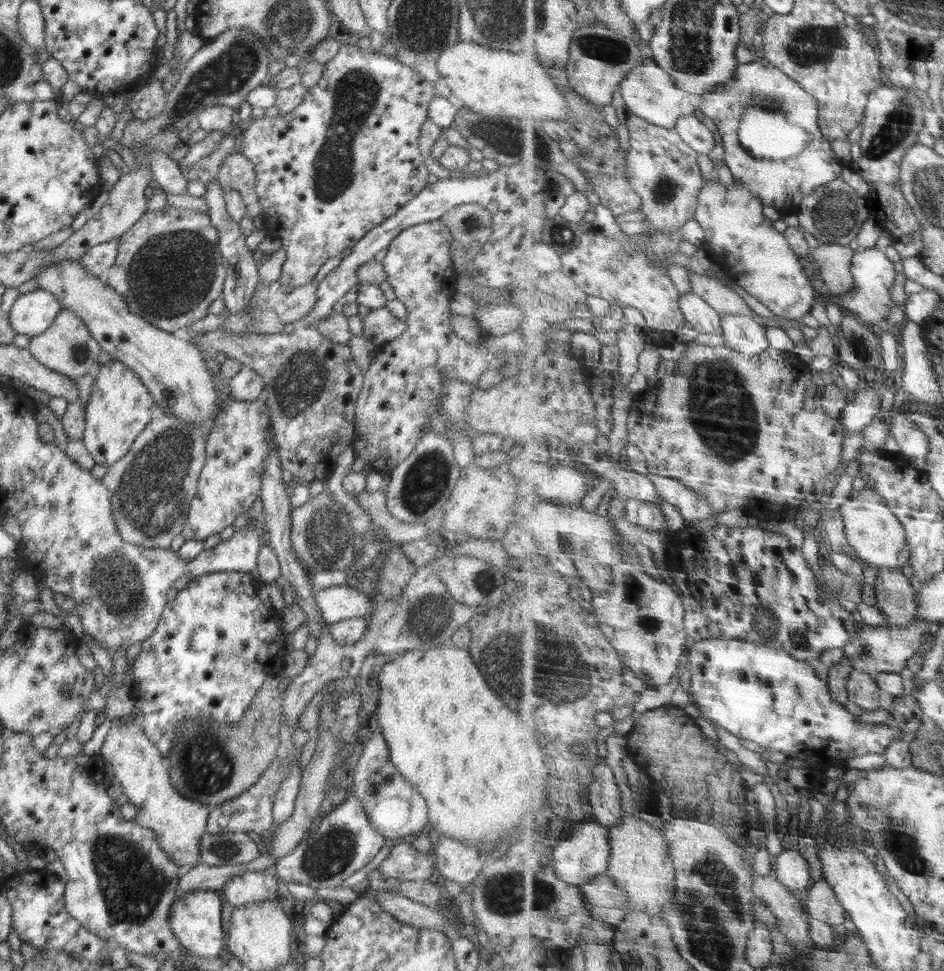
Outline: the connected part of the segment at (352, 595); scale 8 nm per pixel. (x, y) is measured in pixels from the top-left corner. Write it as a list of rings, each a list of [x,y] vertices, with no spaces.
[[[348,585],[329,587],[316,593],[315,602],[329,625],[350,618],[365,618],[372,609],[366,593]]]

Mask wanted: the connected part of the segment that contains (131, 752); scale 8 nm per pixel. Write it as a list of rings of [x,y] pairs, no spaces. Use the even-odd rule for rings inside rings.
[[[131,719],[120,720],[113,724],[105,737],[101,755],[106,764],[112,764],[113,775],[110,780],[120,784],[123,794],[128,797],[128,802],[138,808],[134,818],[138,826],[154,832],[162,850],[178,863],[183,872],[189,869],[189,864],[201,864],[199,842],[206,833],[211,808],[179,795],[170,782],[164,756],[150,742],[140,726]]]

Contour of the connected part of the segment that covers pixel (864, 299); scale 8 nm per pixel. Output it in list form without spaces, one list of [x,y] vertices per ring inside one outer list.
[[[875,247],[862,251],[857,250],[853,262],[853,273],[856,279],[855,289],[847,295],[840,296],[828,294],[828,290],[818,291],[818,300],[822,302],[830,298],[832,302],[840,306],[841,310],[855,314],[862,322],[877,329],[878,324],[882,324],[884,320],[887,321],[892,316],[893,296],[891,290],[893,290],[899,275],[894,263],[886,256],[885,250],[882,251]]]

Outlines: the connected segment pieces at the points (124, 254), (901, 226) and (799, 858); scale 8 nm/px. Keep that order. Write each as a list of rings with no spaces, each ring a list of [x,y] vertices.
[[[170,205],[163,209],[144,212],[142,218],[118,238],[118,256],[103,279],[105,284],[123,296],[130,312],[160,330],[173,333],[179,328],[192,326],[209,314],[208,306],[222,294],[225,268],[219,249],[219,234],[207,214]]]
[[[887,83],[870,96],[867,114],[862,122],[862,138],[859,142],[863,157],[857,164],[857,170],[861,177],[876,190],[882,210],[886,212],[886,218],[894,218],[894,222],[884,222],[884,228],[888,228],[898,240],[905,236],[912,236],[914,240],[922,242],[925,239],[922,222],[906,200],[901,179],[905,156],[916,144],[920,144],[918,132],[926,130],[924,126],[926,106],[922,106],[922,100],[916,96],[914,88],[896,87]]]
[[[796,848],[775,858],[773,874],[799,897],[803,897],[814,884],[810,862]]]

